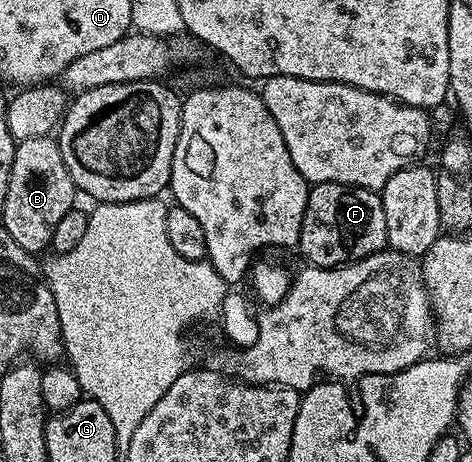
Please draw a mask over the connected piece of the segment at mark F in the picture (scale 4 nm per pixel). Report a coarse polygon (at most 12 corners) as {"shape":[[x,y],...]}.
{"shape":[[311,186],[297,246],[345,267],[387,250],[379,192]]}

